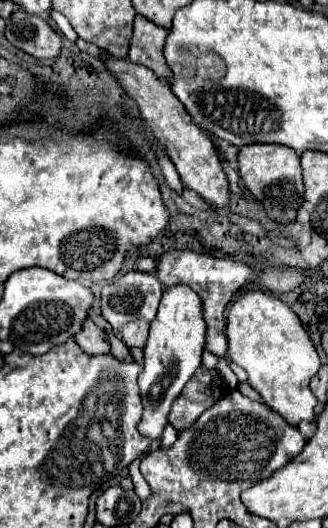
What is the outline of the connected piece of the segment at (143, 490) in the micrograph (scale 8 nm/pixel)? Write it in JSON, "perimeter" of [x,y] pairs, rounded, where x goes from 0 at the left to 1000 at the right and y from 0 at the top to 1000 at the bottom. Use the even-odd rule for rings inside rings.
{"perimeter":[[[415,869],[390,888],[396,888],[396,903],[402,903],[402,915],[409,915],[409,930],[415,930],[415,938],[421,938],[433,949],[445,949],[445,945],[457,945],[457,922],[451,922],[445,907],[433,903],[421,881],[427,881],[427,873]]]}

